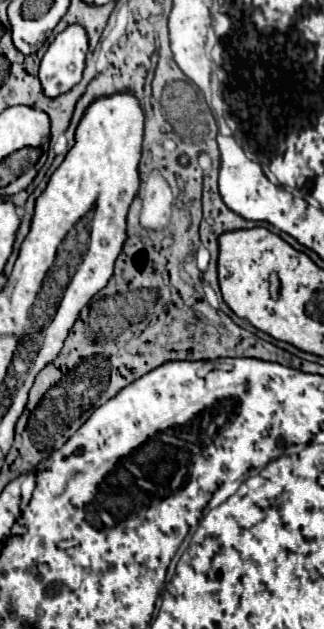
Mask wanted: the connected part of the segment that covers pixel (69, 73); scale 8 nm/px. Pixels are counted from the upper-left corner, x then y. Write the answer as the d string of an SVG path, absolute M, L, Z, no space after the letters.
M80 24L68 26L54 38L40 64L40 82L46 96L56 98L80 82L86 52L88 32Z

